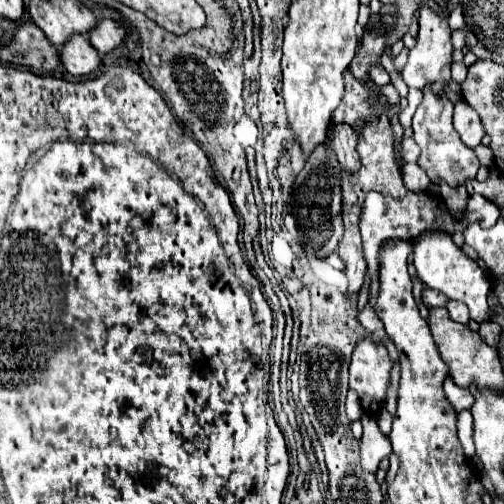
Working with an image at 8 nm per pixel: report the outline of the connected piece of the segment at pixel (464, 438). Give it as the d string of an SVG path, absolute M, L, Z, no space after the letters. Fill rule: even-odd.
M460 411L458 413L458 439L464 447L464 453L468 457L474 455L474 443L472 443L473 435L473 417L470 415L470 411Z

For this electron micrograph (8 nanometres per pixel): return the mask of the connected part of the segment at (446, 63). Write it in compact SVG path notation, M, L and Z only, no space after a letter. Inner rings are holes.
M428 5L420 9L420 31L418 31L418 43L408 55L408 63L404 67L402 79L408 87L422 89L424 85L436 85L436 91L444 91L444 85L450 81L450 65L452 65L452 29L448 25L448 19L440 13L432 11Z

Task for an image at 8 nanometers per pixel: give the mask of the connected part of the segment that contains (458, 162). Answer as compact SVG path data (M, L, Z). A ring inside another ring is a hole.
M430 87L422 89L424 99L418 105L414 119L412 119L412 131L414 131L414 141L420 145L422 155L418 159L418 165L428 173L430 181L444 179L450 187L464 185L466 181L476 177L476 171L480 167L480 161L474 153L474 149L466 147L462 139L456 135L456 129L452 127L452 109L454 105L446 97L446 93L432 93Z

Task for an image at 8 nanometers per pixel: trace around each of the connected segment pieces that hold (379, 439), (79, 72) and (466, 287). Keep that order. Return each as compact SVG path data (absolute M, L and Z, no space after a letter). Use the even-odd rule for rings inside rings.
M364 413L362 425L364 425L364 435L360 439L360 459L362 459L362 467L374 473L378 469L380 459L392 453L392 447L390 447L390 439L380 431L372 415Z
M74 35L68 43L62 45L60 57L62 57L62 67L74 77L90 75L102 63L98 51L90 45L88 37L82 35Z
M442 231L422 233L414 241L414 267L426 287L436 289L448 295L450 299L466 303L470 309L470 319L474 319L476 323L482 323L490 317L490 307L486 301L488 291L490 291L490 279L486 271L482 271L474 259L470 259L460 247L454 245L448 233L442 233Z

